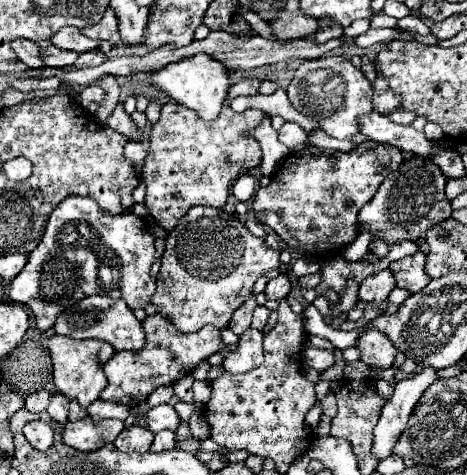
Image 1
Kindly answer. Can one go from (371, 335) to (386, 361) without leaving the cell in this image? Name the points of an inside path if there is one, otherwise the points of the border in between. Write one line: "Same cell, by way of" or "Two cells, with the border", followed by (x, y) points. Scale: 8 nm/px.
Same cell, by way of (378, 349)

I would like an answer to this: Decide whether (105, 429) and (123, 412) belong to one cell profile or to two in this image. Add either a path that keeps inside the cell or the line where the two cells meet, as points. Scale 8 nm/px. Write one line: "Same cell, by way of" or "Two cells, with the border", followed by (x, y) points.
Two cells, with the border (89, 415), (90, 418), (95, 421), (100, 421), (108, 418), (124, 421)

